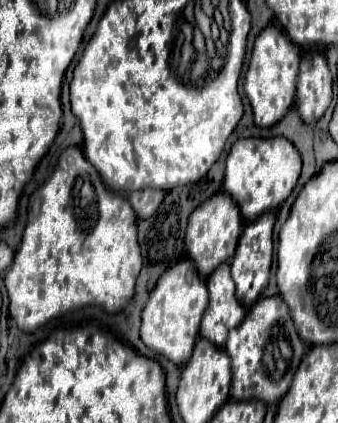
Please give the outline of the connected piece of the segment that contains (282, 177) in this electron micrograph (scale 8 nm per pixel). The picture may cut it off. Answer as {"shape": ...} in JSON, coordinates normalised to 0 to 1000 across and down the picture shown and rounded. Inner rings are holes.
{"shape":[[[840,324],[716,326],[675,364],[657,444],[704,482],[722,520],[746,525],[781,501],[817,501],[828,492],[828,482],[864,459],[888,416],[888,397],[888,364],[858,331]]]}

